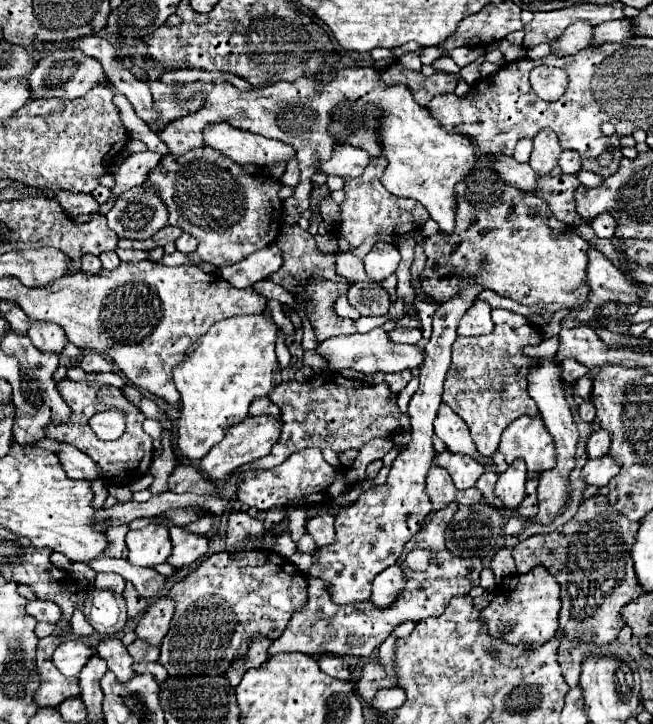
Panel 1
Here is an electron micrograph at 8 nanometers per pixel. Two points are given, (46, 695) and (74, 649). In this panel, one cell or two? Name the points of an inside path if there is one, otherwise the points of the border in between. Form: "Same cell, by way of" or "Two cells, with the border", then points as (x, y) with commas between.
Two cells, with the border (52, 660), (53, 664), (57, 667), (57, 670), (61, 672), (61, 674), (64, 674), (68, 677), (78, 677)

